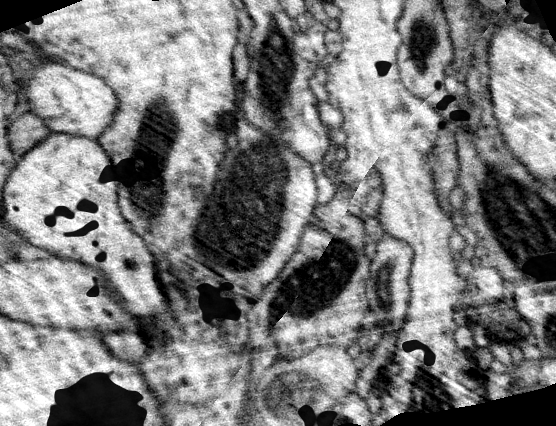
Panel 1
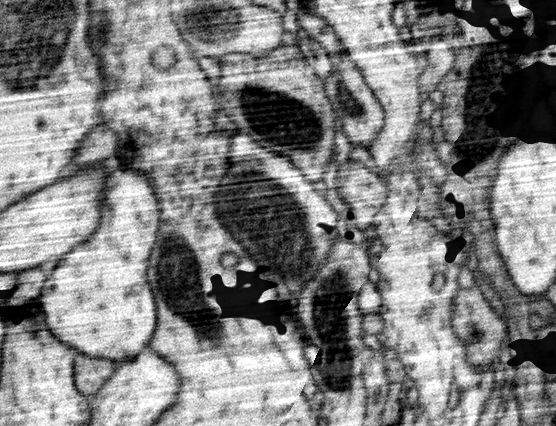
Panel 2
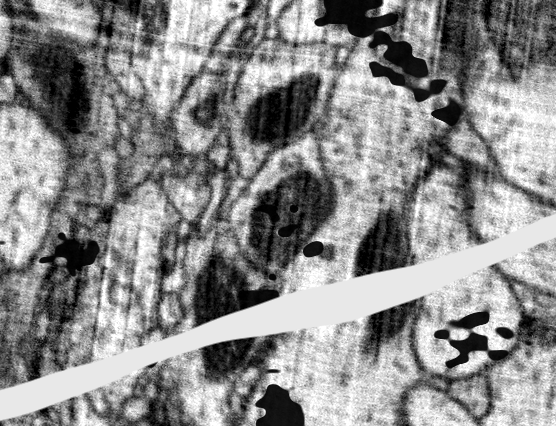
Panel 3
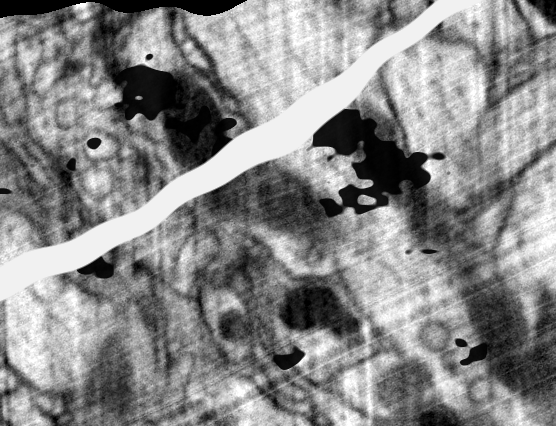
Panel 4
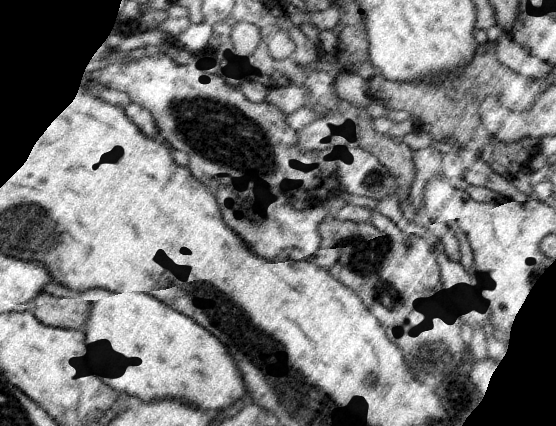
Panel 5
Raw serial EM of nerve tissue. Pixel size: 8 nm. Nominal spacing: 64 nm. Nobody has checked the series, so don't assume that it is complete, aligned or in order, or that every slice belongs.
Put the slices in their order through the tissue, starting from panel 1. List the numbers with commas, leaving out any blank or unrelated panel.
1, 2, 3, 4, 5

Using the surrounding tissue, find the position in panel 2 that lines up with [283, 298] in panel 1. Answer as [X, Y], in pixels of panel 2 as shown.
[269, 130]

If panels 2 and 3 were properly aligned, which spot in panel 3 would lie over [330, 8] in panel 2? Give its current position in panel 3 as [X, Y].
[227, 7]

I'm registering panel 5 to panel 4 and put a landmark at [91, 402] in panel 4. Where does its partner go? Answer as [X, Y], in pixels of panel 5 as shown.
[473, 56]

